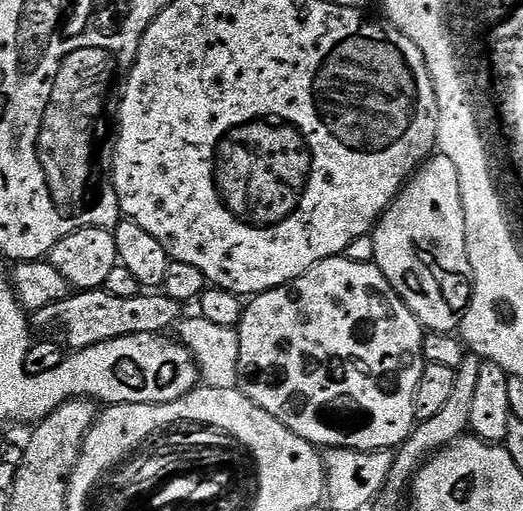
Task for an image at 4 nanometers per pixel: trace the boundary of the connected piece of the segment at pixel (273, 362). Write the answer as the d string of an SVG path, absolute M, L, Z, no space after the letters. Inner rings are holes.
M343 255L328 257L311 267L299 279L281 285L266 293L259 293L245 305L245 314L237 329L239 335L239 367L237 379L242 393L247 394L267 415L275 415L295 435L307 439L312 445L325 449L358 449L375 451L376 449L396 450L413 432L413 404L415 387L419 387L419 375L423 375L427 364L424 357L424 339L426 334L420 319L403 303L403 299L391 287L383 271L373 263L355 263Z

